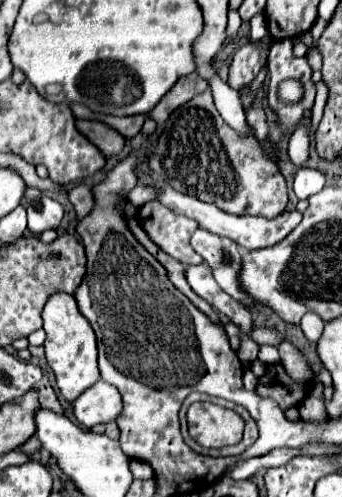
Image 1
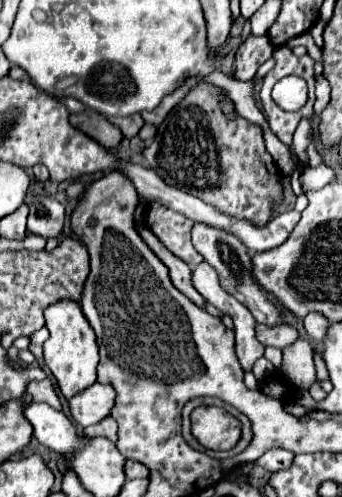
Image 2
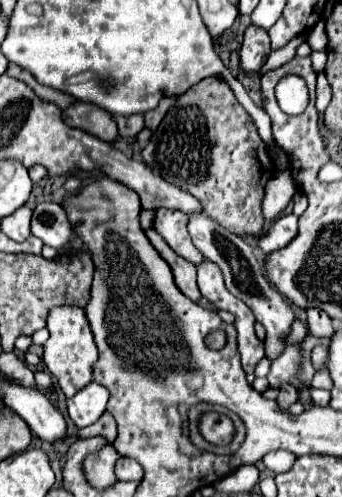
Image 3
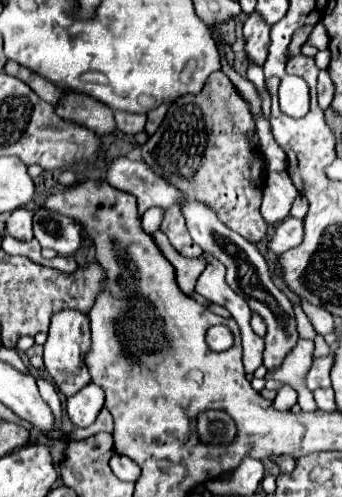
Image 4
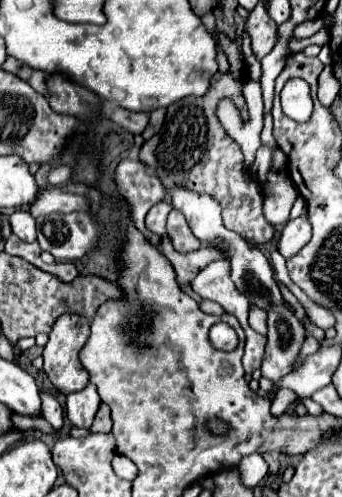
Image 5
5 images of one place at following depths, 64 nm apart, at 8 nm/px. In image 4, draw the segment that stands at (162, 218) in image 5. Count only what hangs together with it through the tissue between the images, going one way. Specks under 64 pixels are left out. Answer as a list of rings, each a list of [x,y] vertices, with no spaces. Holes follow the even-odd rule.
[[[150,208],[150,210],[146,210],[141,217],[141,225],[144,228],[144,232],[148,232],[148,234],[152,234],[152,232],[156,232],[158,228],[160,228],[160,220],[162,220],[162,208]]]

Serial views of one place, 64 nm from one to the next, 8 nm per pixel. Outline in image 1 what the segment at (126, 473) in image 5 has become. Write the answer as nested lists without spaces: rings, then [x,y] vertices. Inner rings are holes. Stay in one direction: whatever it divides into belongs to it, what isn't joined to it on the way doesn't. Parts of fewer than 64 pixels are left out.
[[[132,460],[130,468],[132,468],[132,474],[134,474],[134,478],[140,478],[140,480],[154,478],[154,472],[152,472],[152,468],[150,468],[146,462],[142,462],[142,460]]]

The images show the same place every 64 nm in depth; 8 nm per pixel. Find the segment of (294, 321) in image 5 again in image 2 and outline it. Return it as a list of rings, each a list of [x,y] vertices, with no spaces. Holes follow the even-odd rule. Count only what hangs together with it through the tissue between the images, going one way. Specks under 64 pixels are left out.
[[[194,224],[194,228],[192,228],[192,244],[204,256],[204,260],[208,264],[212,264],[212,268],[216,268],[222,288],[228,294],[232,294],[238,302],[242,302],[252,312],[252,316],[256,318],[256,322],[262,322],[262,324],[268,324],[268,326],[280,324],[284,312],[282,312],[280,306],[276,306],[270,300],[270,296],[266,292],[260,292],[260,288],[256,288],[256,282],[252,282],[250,256],[246,252],[246,248],[240,244],[240,240],[236,240],[232,234],[208,228],[204,224]]]

